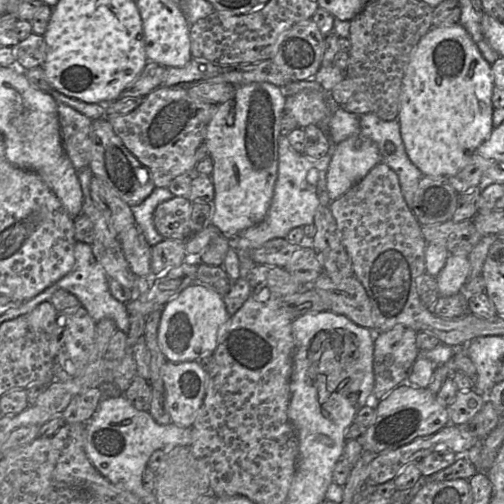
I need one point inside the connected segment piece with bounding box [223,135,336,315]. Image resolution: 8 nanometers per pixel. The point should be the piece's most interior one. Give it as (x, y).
(300, 189)

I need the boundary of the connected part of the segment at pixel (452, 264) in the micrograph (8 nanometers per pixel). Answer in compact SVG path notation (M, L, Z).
M449 254L444 267L435 277L439 296L448 297L462 292L469 280L469 272L468 255Z

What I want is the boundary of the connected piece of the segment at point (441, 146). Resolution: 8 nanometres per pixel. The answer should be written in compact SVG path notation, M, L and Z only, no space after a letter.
M460 24L431 28L420 39L403 76L397 120L406 153L424 176L454 176L489 137L494 128L493 88L491 64L484 59L478 46Z

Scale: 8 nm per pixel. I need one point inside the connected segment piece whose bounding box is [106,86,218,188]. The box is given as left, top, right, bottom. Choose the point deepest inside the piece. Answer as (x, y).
(164, 132)

